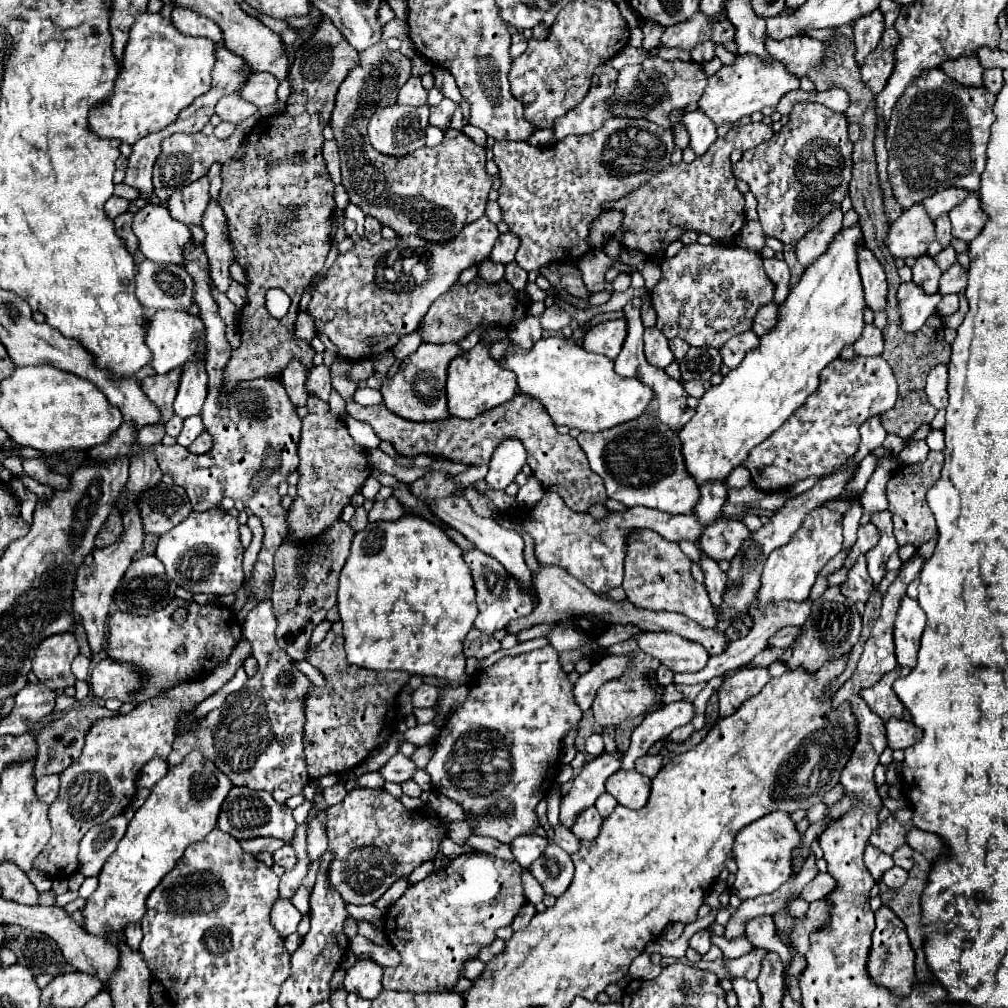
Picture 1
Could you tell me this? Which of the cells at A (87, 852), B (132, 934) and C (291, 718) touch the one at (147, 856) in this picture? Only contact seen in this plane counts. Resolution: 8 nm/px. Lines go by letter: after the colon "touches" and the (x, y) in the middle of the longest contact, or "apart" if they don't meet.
A: touches (118, 843)
B: touches (127, 927)
C: touches (210, 760)

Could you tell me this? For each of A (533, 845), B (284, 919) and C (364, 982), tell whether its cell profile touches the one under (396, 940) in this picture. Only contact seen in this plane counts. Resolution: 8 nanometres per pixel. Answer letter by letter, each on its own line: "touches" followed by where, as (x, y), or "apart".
A: touches (519, 864)
B: apart
C: touches (382, 979)

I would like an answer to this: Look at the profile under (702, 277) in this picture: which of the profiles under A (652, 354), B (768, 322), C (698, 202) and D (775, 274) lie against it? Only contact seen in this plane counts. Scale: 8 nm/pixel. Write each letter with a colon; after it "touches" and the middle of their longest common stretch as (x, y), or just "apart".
A: touches (661, 332)
B: touches (756, 312)
C: touches (725, 244)
D: touches (769, 279)

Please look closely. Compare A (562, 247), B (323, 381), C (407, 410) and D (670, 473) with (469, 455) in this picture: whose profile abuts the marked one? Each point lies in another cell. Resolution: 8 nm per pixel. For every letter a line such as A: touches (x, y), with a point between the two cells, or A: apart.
A: apart
B: touches (330, 378)
C: touches (408, 419)
D: touches (591, 468)

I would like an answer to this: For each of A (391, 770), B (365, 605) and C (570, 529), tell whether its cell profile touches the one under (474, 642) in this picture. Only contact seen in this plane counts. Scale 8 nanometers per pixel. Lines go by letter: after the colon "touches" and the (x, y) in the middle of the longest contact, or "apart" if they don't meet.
A: apart
B: touches (463, 642)
C: apart

